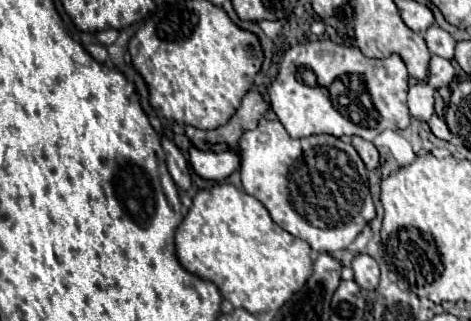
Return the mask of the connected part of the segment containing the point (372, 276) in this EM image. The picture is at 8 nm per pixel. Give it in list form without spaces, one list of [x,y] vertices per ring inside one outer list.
[[[356,255],[352,261],[352,269],[354,269],[354,281],[362,289],[366,289],[366,291],[378,289],[380,269],[378,269],[378,263],[370,255]]]

